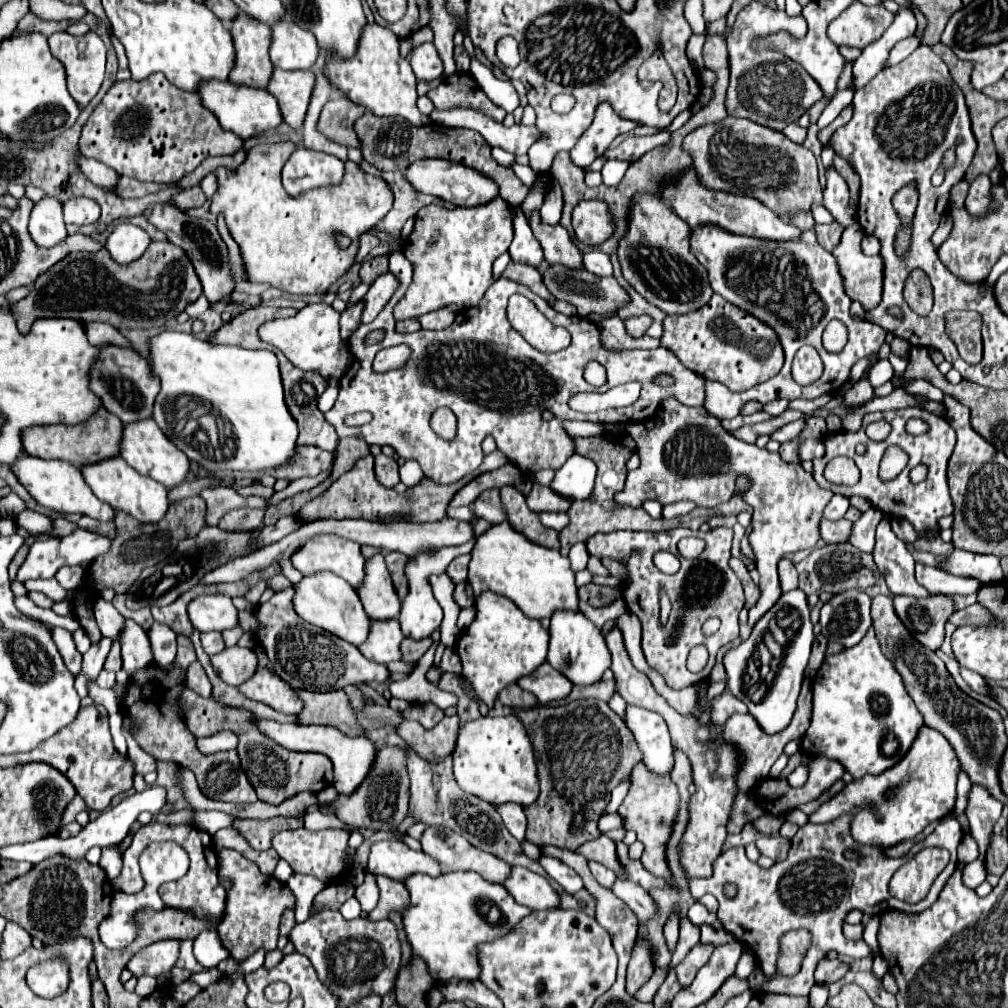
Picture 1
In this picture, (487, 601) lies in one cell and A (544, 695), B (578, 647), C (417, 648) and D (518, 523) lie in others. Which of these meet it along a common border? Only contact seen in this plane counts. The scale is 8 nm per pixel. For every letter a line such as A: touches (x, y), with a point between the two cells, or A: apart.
A: touches (532, 672)
B: touches (548, 645)
C: apart
D: apart

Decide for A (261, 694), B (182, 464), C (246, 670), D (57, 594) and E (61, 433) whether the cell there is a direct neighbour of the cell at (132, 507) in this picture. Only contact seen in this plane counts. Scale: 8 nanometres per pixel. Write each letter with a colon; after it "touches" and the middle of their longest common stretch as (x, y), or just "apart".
A: apart
B: touches (144, 475)
C: apart
D: apart
E: touches (99, 461)

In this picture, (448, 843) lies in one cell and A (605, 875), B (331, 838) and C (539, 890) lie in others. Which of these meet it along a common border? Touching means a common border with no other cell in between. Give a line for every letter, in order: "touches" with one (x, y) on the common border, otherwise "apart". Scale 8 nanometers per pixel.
A: apart
B: apart
C: touches (509, 874)

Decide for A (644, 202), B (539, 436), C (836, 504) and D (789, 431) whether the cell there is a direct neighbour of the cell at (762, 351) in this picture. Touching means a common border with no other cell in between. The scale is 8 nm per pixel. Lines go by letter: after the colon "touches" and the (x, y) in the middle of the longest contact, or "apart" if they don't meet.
A: touches (694, 310)
B: touches (681, 362)
C: apart
D: apart

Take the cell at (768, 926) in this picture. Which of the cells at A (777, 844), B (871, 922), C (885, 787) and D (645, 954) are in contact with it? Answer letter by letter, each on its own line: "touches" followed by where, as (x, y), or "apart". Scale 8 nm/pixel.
A: touches (783, 859)
B: touches (869, 945)
C: touches (825, 823)
D: apart

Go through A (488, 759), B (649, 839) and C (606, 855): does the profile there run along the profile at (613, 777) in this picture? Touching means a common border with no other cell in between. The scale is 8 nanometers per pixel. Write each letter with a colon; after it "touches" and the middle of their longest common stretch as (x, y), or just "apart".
A: touches (533, 758)
B: touches (633, 767)
C: touches (589, 840)

